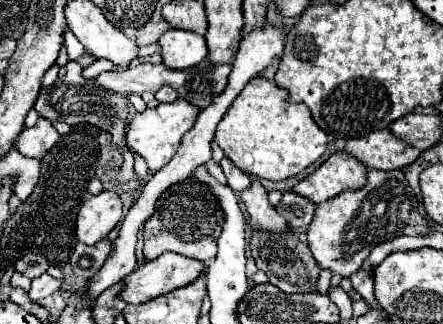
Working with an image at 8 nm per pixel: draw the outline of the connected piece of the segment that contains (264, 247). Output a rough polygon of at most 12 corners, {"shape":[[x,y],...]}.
{"shape":[[254,230],[256,266],[282,292],[316,292],[320,266],[292,232]]}

